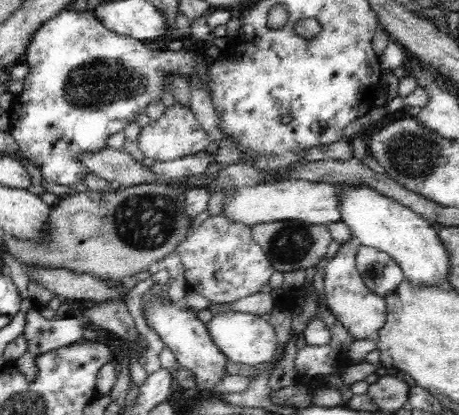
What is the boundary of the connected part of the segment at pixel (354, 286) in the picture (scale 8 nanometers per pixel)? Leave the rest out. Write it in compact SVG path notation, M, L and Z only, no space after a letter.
M356 239L340 244L340 249L328 261L324 275L325 301L331 312L350 330L350 333L360 339L370 339L372 333L376 333L385 321L385 303L382 296L367 288L358 271L355 257L359 245L360 242Z

